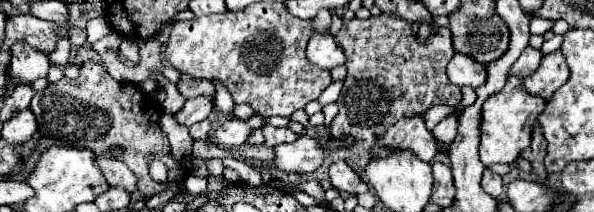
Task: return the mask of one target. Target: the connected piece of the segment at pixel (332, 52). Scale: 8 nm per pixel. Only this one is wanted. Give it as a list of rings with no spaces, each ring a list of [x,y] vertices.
[[[314,35],[308,41],[306,57],[320,69],[332,69],[346,63],[346,55],[340,45],[336,45],[332,35]]]

